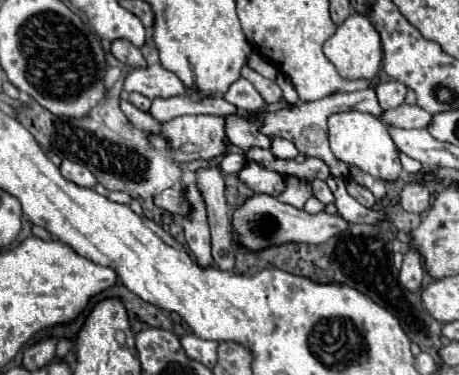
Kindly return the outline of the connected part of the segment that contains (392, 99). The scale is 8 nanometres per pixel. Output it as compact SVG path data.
M389 80L385 84L379 84L375 88L377 92L377 98L379 98L379 104L383 110L393 110L397 106L403 104L405 100L405 94L407 94L407 86L397 82L397 80Z

